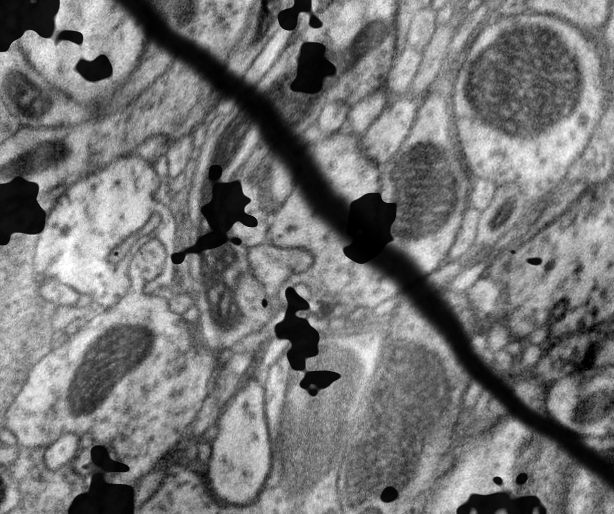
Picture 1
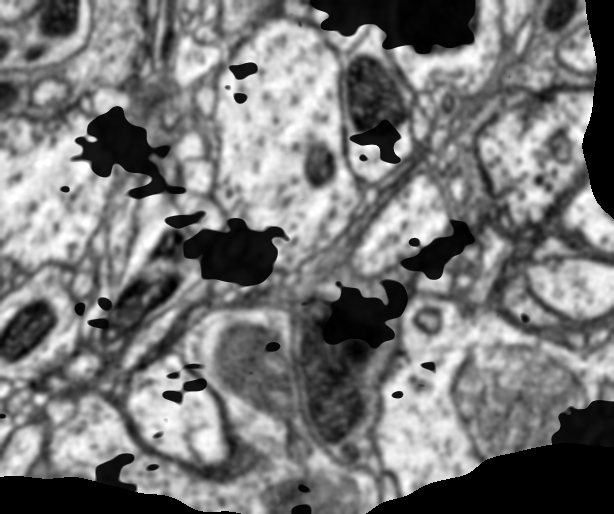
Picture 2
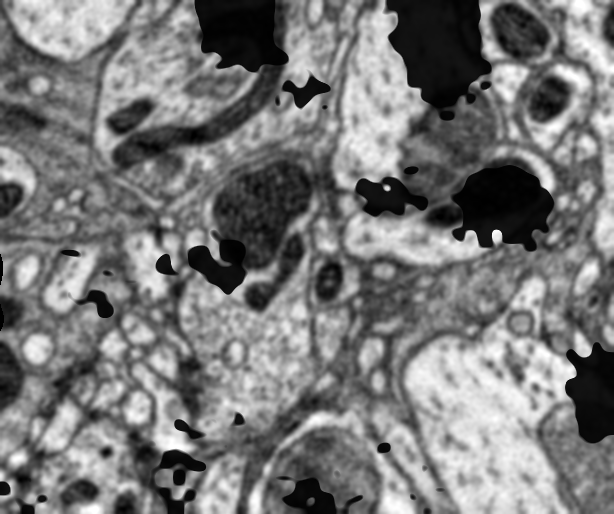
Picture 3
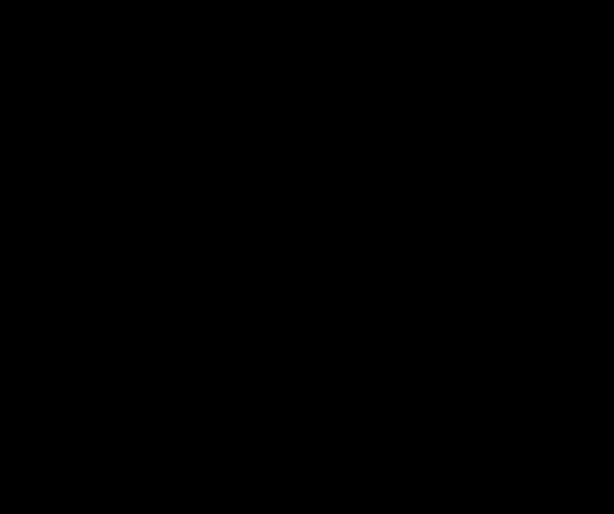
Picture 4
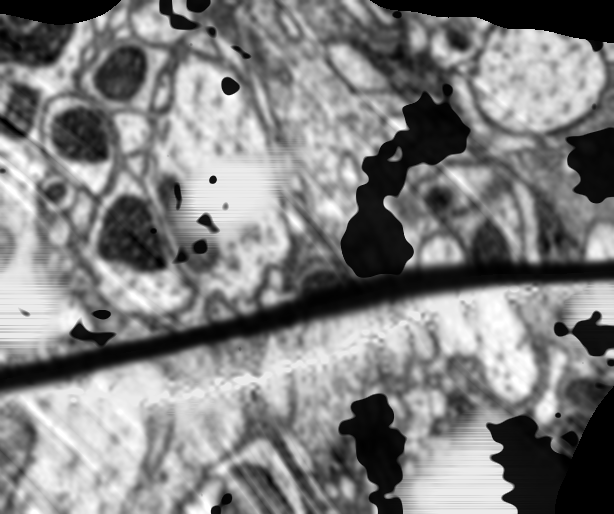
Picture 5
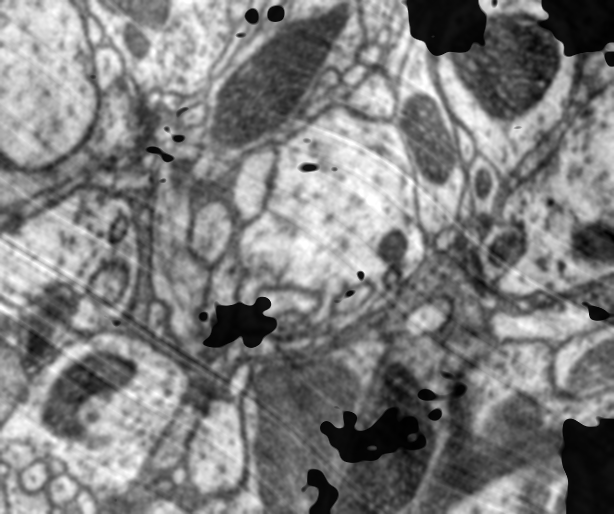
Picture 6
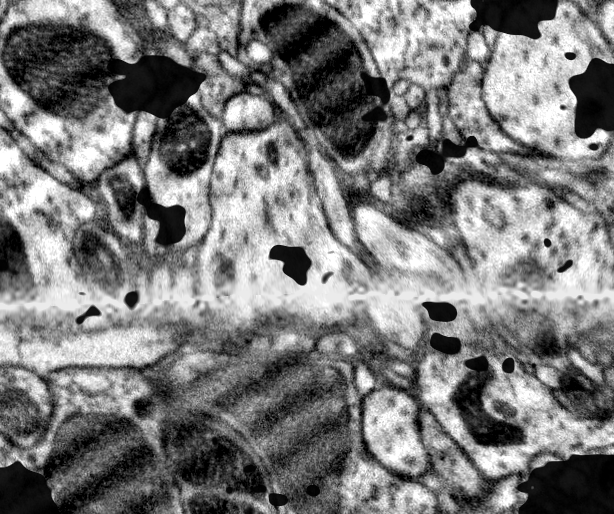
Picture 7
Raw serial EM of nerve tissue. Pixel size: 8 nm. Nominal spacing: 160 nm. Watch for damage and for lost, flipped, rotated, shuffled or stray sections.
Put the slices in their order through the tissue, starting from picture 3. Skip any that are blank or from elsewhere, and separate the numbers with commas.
3, 5, 2, 1, 6, 7

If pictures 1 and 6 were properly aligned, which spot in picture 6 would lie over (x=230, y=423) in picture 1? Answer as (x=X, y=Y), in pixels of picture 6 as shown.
(x=206, y=443)

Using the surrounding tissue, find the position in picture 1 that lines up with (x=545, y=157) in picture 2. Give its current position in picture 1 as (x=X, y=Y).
(x=606, y=261)

